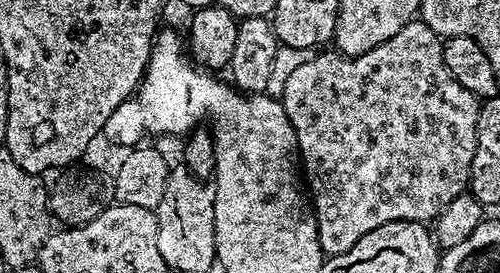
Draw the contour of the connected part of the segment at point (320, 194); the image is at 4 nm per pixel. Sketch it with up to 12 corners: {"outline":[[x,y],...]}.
{"outline":[[419,18],[281,103],[327,256],[434,221],[481,100]]}

